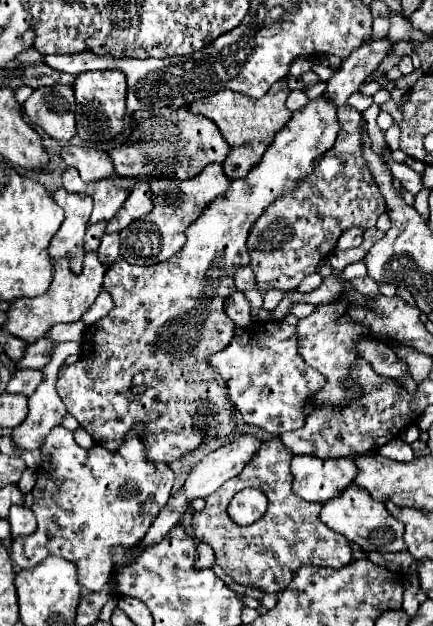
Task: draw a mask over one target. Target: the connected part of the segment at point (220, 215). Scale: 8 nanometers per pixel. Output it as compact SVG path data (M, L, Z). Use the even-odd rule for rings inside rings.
M326 98L310 100L310 104L294 112L288 126L274 136L262 160L248 172L248 176L232 180L230 188L214 198L200 218L188 226L188 240L178 254L154 266L132 266L120 258L108 268L104 288L112 290L114 308L100 322L86 328L80 360L70 366L64 364L56 380L56 390L68 412L98 446L112 452L118 450L124 444L128 430L140 422L146 430L144 446L150 460L170 464L186 452L196 450L204 442L204 436L226 438L234 430L234 418L230 416L232 404L228 404L228 396L224 394L224 382L208 370L208 358L218 350L224 350L234 336L234 322L224 314L224 298L236 290L234 272L238 266L250 262L246 240L252 224L266 208L284 194L292 192L300 180L312 174L318 158L334 146L338 130L340 124L336 122L336 106L332 106Z

